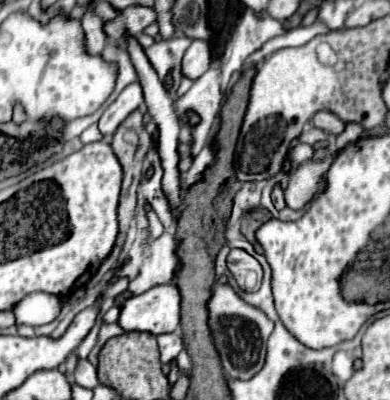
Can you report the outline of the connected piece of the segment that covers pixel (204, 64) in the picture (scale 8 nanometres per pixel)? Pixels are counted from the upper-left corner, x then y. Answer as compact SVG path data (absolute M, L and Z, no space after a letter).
M194 39L182 59L182 73L190 79L198 79L202 73L208 71L212 63L212 49L208 41Z

